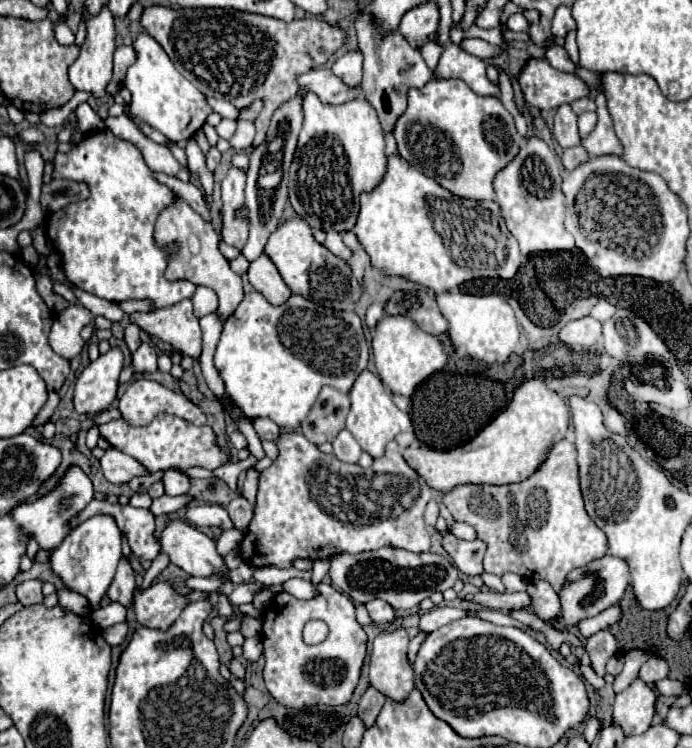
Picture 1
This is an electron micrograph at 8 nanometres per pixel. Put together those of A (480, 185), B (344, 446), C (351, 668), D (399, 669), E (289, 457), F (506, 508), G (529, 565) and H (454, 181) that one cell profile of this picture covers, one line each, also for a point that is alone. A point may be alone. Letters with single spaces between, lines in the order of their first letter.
A H
B
C
D
E
F G

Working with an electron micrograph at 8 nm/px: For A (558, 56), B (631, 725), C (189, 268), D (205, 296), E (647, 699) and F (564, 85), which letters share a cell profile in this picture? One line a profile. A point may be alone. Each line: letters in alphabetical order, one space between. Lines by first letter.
A
B E
C
D
F

